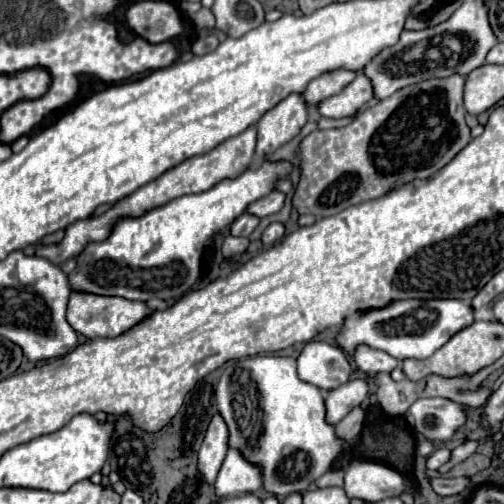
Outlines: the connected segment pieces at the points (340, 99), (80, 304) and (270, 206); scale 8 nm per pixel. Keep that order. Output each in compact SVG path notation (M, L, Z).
M359 72L357 78L349 86L345 86L339 94L325 98L317 106L317 112L325 118L347 118L353 116L371 98L373 98L373 86L369 78L363 72Z
M71 290L69 304L67 304L67 322L71 324L71 328L75 328L75 332L87 338L119 336L149 314L151 310L145 306L145 302L139 300L127 300L119 296L95 296L91 292L75 292L75 290Z
M273 190L273 192L269 192L267 196L251 202L245 212L247 212L247 214L253 214L253 216L257 216L257 218L263 218L263 216L269 216L269 214L279 212L281 206L283 206L283 200L285 200L285 194Z

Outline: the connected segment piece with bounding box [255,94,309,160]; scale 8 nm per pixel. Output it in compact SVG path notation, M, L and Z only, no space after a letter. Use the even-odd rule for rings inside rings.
M291 94L283 98L277 106L261 116L257 122L257 148L255 158L265 158L277 148L293 140L301 128L307 124L309 104L303 94Z

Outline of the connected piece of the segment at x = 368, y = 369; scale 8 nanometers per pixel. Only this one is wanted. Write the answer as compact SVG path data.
M359 344L359 348L355 348L353 352L353 362L357 364L357 368L361 372L365 372L367 376L379 374L379 372L391 372L399 362L389 356L383 350L375 350L367 344Z

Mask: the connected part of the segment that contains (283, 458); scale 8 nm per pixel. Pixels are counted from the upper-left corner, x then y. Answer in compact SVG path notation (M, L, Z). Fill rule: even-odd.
M253 356L231 362L219 378L215 398L217 410L229 428L229 448L237 448L243 452L245 460L251 460L251 464L259 464L259 468L263 468L263 488L277 498L293 492L303 494L309 490L311 484L331 470L333 462L349 448L347 440L339 440L339 436L335 436L335 426L327 424L327 408L323 404L321 390L299 380L293 358Z

